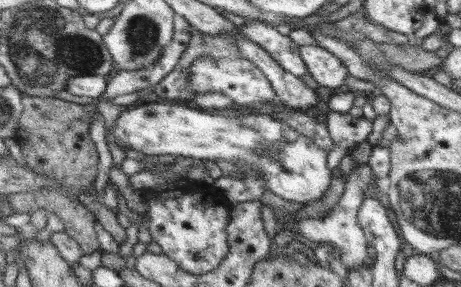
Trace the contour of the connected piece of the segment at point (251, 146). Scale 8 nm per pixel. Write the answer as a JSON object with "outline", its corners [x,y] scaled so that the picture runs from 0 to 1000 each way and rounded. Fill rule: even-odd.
{"outline":[[[364,355],[304,359],[280,373],[249,418],[241,446],[245,481],[262,519],[284,516],[315,540],[380,540],[386,547],[421,547],[430,557],[531,561],[544,589],[557,596],[566,624],[575,624],[579,652],[605,679],[610,693],[644,707],[690,700],[701,690],[722,599],[709,578],[711,530],[692,516],[679,481],[653,467],[618,425],[592,411],[584,390],[534,404],[488,390],[456,390],[373,366]]]}

